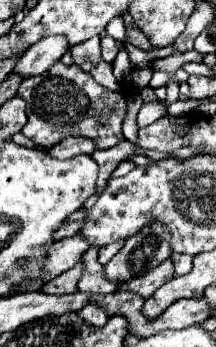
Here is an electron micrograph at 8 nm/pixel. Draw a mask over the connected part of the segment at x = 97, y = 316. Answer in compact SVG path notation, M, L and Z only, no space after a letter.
M95 301L87 303L79 313L81 313L81 317L85 317L85 321L89 321L91 325L97 325L97 327L105 325L105 321L107 321L107 315L105 315L103 307L99 303L95 303Z

